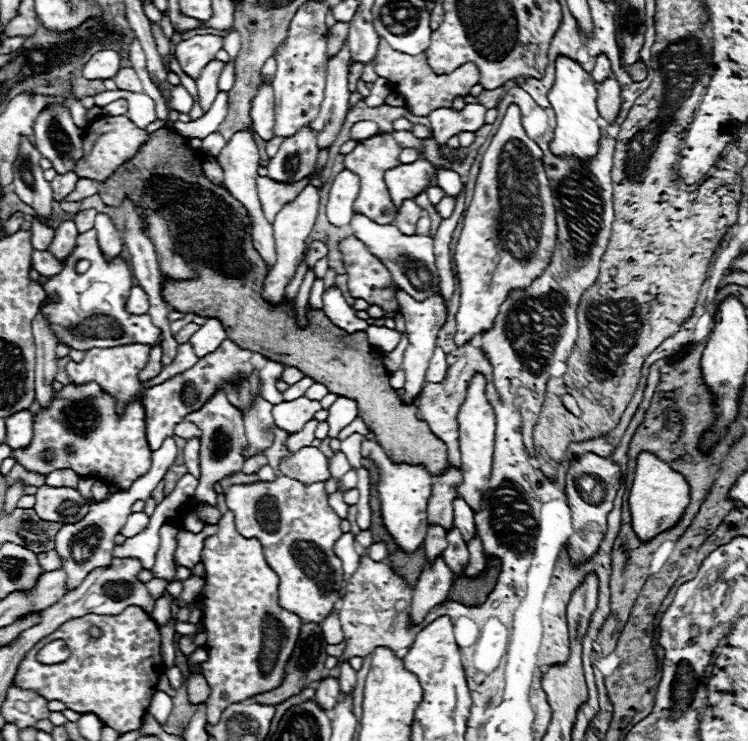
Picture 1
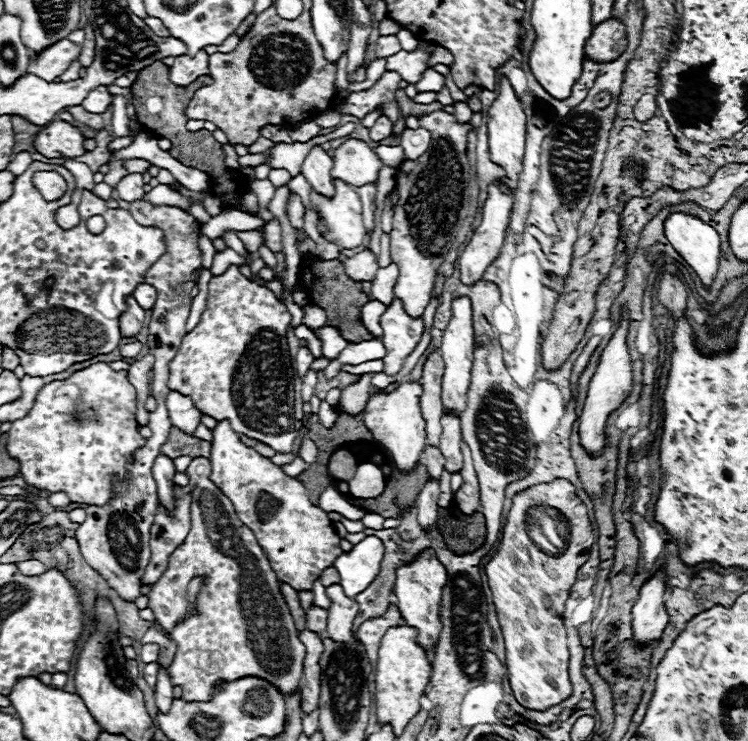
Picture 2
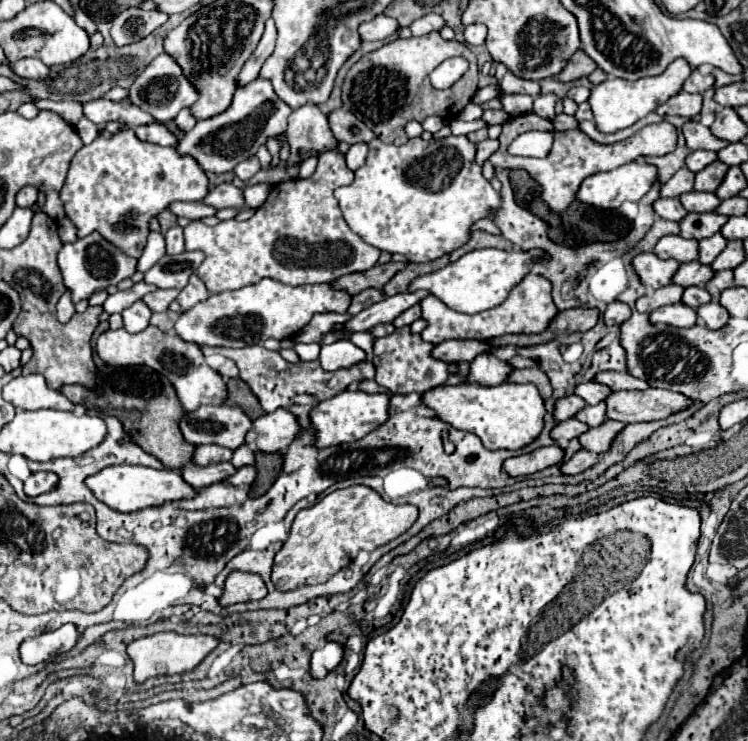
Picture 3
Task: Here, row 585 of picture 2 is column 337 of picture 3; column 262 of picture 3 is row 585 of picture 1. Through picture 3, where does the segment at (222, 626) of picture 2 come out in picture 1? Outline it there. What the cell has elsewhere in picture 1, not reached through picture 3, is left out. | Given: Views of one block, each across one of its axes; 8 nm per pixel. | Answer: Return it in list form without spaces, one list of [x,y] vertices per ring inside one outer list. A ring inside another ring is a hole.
[[[230,510],[222,514],[218,522],[218,532],[204,540],[202,564],[206,576],[204,576],[204,588],[200,592],[202,596],[200,602],[204,606],[202,624],[206,632],[204,650],[208,652],[208,660],[202,662],[200,668],[210,686],[210,696],[206,700],[206,722],[218,724],[220,714],[230,704],[244,702],[256,694],[268,692],[282,684],[286,676],[284,668],[294,652],[302,620],[278,604],[278,576],[266,564],[260,542],[256,538],[244,538],[242,534],[238,534],[234,524],[234,514]]]

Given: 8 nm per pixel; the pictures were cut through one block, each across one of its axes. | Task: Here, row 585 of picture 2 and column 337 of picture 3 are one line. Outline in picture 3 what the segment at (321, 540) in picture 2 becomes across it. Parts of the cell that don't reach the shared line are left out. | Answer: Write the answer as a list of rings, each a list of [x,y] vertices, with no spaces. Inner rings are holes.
[[[264,278],[256,284],[212,294],[208,300],[196,304],[176,322],[176,332],[182,340],[194,342],[198,346],[228,346],[244,348],[252,344],[262,344],[268,338],[286,340],[298,336],[298,332],[310,324],[314,314],[338,312],[346,314],[352,296],[348,292],[336,290],[332,284],[314,286],[290,286],[280,280]]]

